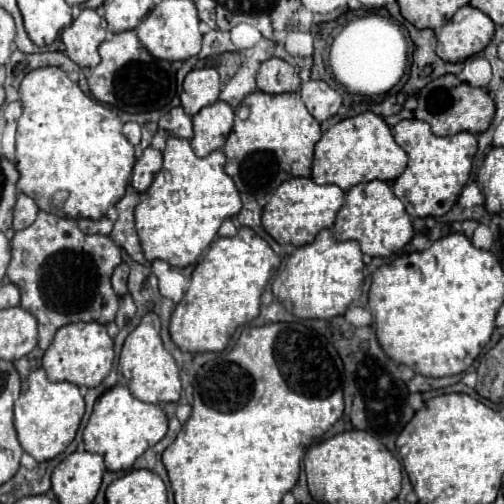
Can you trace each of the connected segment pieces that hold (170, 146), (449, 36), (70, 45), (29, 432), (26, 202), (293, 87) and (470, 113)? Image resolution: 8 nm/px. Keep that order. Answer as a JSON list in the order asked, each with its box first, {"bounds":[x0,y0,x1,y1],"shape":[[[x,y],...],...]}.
[{"bounds":[136,137,242,267],"shape":[[[170,137],[166,141],[164,165],[160,173],[154,177],[150,189],[140,195],[140,205],[136,205],[136,231],[140,237],[142,251],[150,263],[162,259],[172,267],[194,265],[200,259],[200,255],[208,249],[208,245],[214,241],[222,221],[238,215],[238,211],[242,209],[240,193],[234,187],[232,177],[224,171],[224,165],[226,157],[222,151],[212,151],[206,157],[196,157],[186,139]]]},{"bounds":[436,5,494,63],"shape":[[[466,5],[460,7],[454,13],[454,17],[438,29],[436,55],[444,61],[460,63],[480,53],[490,43],[492,37],[494,37],[492,19],[480,9]]]},{"bounds":[62,9,106,67],"shape":[[[82,9],[72,25],[62,33],[66,55],[80,67],[96,67],[100,63],[98,47],[104,39],[106,21],[94,9]]]},{"bounds":[14,369,84,461],"shape":[[[34,369],[28,375],[28,379],[22,383],[22,393],[16,399],[16,403],[14,403],[14,425],[16,425],[16,433],[18,433],[22,449],[28,455],[32,455],[36,461],[50,461],[50,459],[54,459],[56,455],[60,455],[74,441],[74,435],[76,435],[78,427],[80,427],[84,413],[84,397],[80,395],[80,389],[74,383],[68,383],[68,381],[52,383],[52,381],[46,379],[44,369]]]},{"bounds":[14,195,38,231],"shape":[[[18,195],[18,201],[16,201],[16,207],[14,207],[14,229],[20,231],[20,229],[26,229],[28,225],[32,225],[32,221],[36,219],[38,215],[38,205],[36,201],[32,201],[30,197],[26,195]]]},{"bounds":[256,57,300,93],"shape":[[[274,57],[260,65],[256,83],[264,93],[290,93],[300,89],[300,75],[296,67]]]},{"bounds":[414,75,494,135],"shape":[[[444,75],[430,81],[418,95],[418,107],[414,111],[416,119],[426,121],[434,135],[456,135],[460,131],[468,131],[480,135],[488,129],[494,117],[494,99],[486,89],[476,89],[464,85],[456,75]]]}]

